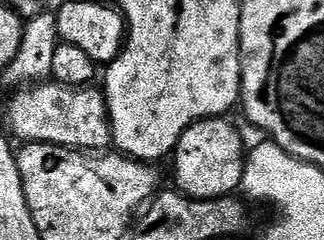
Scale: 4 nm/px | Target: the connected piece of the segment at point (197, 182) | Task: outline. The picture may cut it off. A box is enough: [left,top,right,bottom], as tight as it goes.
[174,117,246,201]

